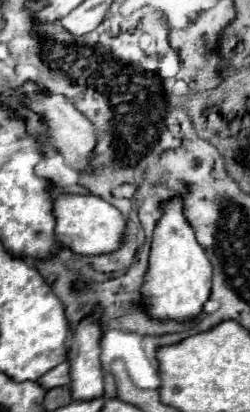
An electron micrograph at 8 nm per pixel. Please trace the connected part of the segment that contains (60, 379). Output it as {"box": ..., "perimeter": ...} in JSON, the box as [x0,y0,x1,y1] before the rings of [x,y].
{"box":[38,361,70,389],"perimeter":[[[68,361],[60,363],[60,365],[54,367],[50,373],[46,373],[44,377],[40,377],[38,383],[40,383],[42,387],[46,387],[46,389],[68,385],[68,383],[70,383],[70,363],[68,363]]]}

